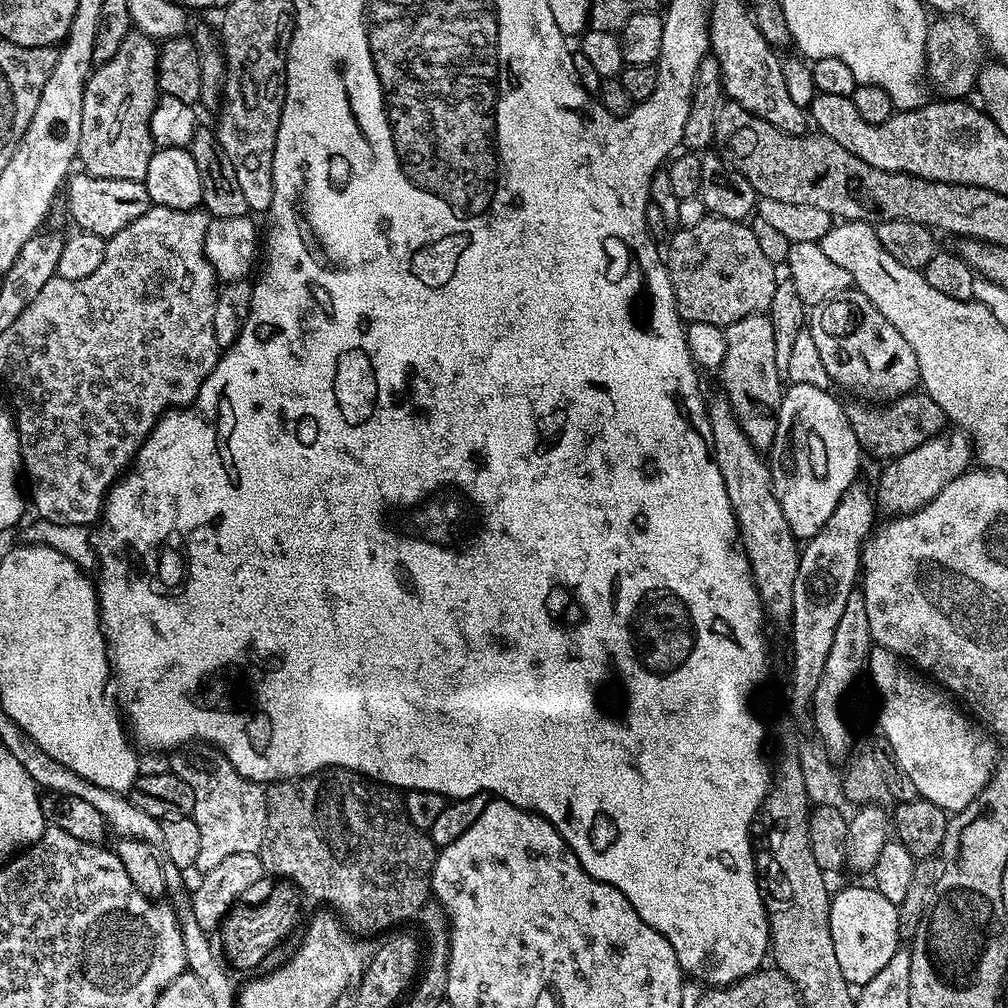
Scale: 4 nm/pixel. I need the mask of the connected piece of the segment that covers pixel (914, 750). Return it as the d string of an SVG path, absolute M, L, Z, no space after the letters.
M873 642L870 646L866 688L872 691L872 700L876 703L876 716L880 719L880 732L888 743L887 751L900 768L913 779L919 795L927 803L949 817L960 816L1001 783L1000 752L992 741L993 733L983 723L977 722L971 715L963 716L958 709L951 708L942 697L935 696L920 681L919 675L921 676L921 673L913 667L908 657L888 644Z

